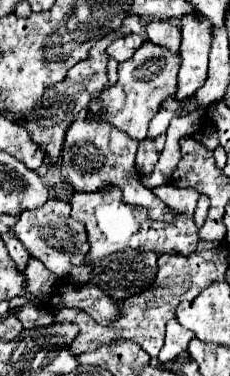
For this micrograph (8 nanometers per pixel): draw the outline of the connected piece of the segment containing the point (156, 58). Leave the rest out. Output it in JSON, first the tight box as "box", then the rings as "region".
{"box":[87,41,179,139],"region":[[[145,41],[129,61],[119,63],[119,81],[113,87],[101,91],[97,99],[103,109],[99,113],[87,113],[87,121],[105,121],[125,131],[133,139],[145,139],[151,115],[155,115],[155,107],[159,107],[167,95],[175,97],[177,71],[179,55],[171,55],[171,51]]]}

